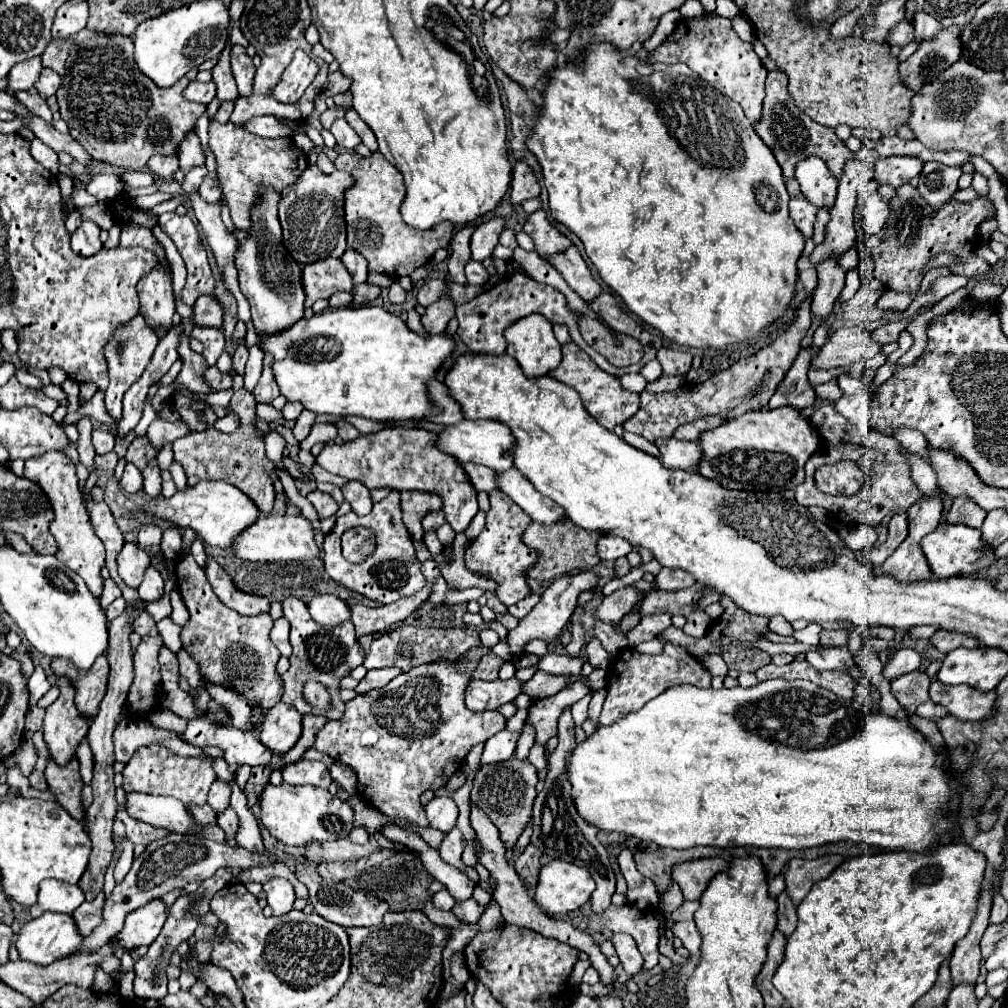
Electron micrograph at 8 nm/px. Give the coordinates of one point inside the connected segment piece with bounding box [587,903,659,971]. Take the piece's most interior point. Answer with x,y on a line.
643,926

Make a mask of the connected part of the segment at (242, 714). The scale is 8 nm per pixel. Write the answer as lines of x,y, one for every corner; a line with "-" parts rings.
207,683
205,689
211,695
213,703
217,707
223,707
231,715
231,721
235,727
251,729
251,725
249,725
251,707
249,707
247,699
243,697
243,693
231,689
231,687
225,687
225,685
215,685
215,683

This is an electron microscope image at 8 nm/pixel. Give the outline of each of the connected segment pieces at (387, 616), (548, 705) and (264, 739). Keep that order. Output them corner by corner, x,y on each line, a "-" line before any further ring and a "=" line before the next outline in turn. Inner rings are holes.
427,583
417,595
411,595
409,599
399,599
397,603
391,605
381,605
381,607
365,607
365,605
355,605
349,603
349,609
353,609
353,625
357,631
357,637
367,635
367,633
381,633
387,631
391,625
407,619
411,613
415,613
431,595
431,585
=
577,679
575,683
571,683
567,689
559,691
557,695
547,697
547,699
537,699
529,707
529,717
527,717
527,721
537,731
537,741
541,745
545,745
551,737
555,737
557,735
557,719
563,713
563,709
573,705
575,701
579,701
581,697
585,697
589,693
591,693
591,687
583,679
=
275,703
263,717
259,727
261,743
273,753
287,753
301,737
303,715
287,703

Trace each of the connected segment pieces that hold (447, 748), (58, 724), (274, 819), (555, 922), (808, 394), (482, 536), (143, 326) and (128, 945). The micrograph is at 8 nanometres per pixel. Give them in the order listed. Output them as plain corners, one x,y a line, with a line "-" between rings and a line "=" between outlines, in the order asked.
487,647
471,649
467,659
459,665
437,661
431,665
413,667
411,671
395,677
387,687
357,695
355,699
345,703
345,715
341,721
327,721
327,725
317,733
317,741
313,747
349,765
357,775
357,793
375,809
385,815
393,815
393,818
404,818
413,825
429,826
424,806
419,803
419,795
427,789
435,791
447,785
451,775
461,769
469,749
475,743
487,741
505,727
505,719
499,711
473,713
465,707
465,687
469,683
469,675
477,667
477,659
489,651
491,649
=
57,677
59,697
47,707
43,721
45,743
51,751
51,757
59,765
67,765
75,755
77,745
89,731
89,721
77,711
73,697
73,685
65,677
=
267,785
261,793
261,823
285,845
303,847
313,841
329,841
331,837
347,837
353,829
353,809
331,795
327,789
313,785
=
471,805
471,827
473,827
475,833
477,833
477,839
479,839
481,847
485,847
485,849
483,849
483,855
481,855
481,865
483,865
483,867
491,873
491,877
495,877
497,883
499,883
497,889
493,891
493,899
499,903
501,915
503,915
505,923
515,923
515,925
519,925
519,927
529,927
529,929
533,929
533,931
545,935
545,937
555,937
557,941
563,941
563,943
567,943
567,945
571,945
571,947
575,947
575,949
579,949
579,951
585,951
585,953
589,955
591,965
593,965
593,967
597,969
597,973
599,973
599,981
609,987
609,985
611,985
611,979
613,979
613,967
609,965
607,957
601,953
597,941
595,941
589,933
585,933
585,931
581,931
581,929
577,929
577,927
573,927
567,919
549,917
545,911
541,911
541,907
537,907
533,895
525,889
525,885
521,883
521,879
519,879
519,875
515,873
515,869
505,861
505,847
503,847
503,843
501,843
501,839
499,839
497,827
495,827
495,825
491,823
491,819
489,819
479,807
475,807
475,805
=
801,349
797,359
793,361
791,369
787,371
785,379
779,383
779,387
775,389
773,397
769,399
769,409
777,409
783,405
789,405
793,409
805,409
811,407
815,403
815,391
807,381
807,371
809,371
809,359
811,359
811,351
809,349
=
491,491
489,499
491,499
491,509
487,513
485,529
467,547
465,563
473,573
487,573
491,579
495,579
497,597
501,599
503,605
509,607
509,605
525,599
531,593
523,573
525,573
525,567
533,567
533,561
537,559
537,555
533,555
533,551
521,543
521,533
525,531
525,527
529,525
531,519
529,519
529,515
525,515
525,511
521,511
521,507
517,507
501,491
=
137,315
129,325
123,325
121,329
117,329
111,337
111,341
105,345
105,357
109,361
109,377
111,383
105,389
105,409
107,413
119,421
121,417
121,399
125,395
125,391
133,385
133,379
139,379
141,373
145,371
145,367
149,365
153,351
157,347
157,335
153,329
149,329
149,325
145,323
143,315
=
153,899
145,907
139,907
137,911
127,915
125,927
117,935
117,941
113,941
113,949
131,951
141,945
149,947
161,933
165,919
167,919
167,907
159,899

